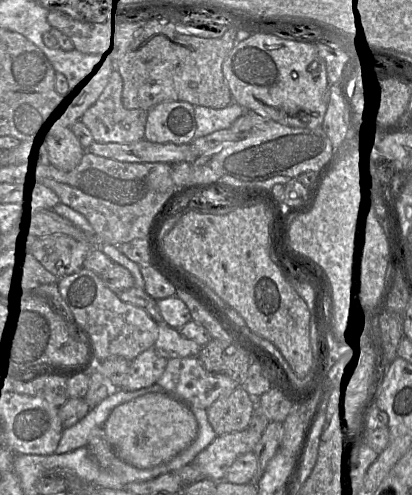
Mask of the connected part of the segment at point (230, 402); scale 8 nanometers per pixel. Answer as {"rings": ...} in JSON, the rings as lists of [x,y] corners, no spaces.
{"rings":[[[237,387],[228,396],[218,398],[206,411],[218,436],[247,429],[254,409],[255,399],[245,389]]]}

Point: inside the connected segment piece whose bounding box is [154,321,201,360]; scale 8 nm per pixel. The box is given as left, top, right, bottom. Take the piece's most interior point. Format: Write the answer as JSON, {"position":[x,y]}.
{"position":[170,343]}

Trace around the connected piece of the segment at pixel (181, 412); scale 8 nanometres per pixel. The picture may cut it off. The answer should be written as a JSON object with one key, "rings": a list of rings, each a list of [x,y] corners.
{"rings":[[[156,391],[117,408],[106,420],[104,430],[122,461],[139,469],[151,469],[185,450],[198,434],[198,423],[189,405],[164,391]]]}

